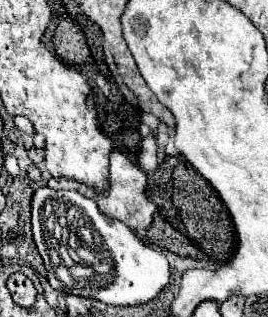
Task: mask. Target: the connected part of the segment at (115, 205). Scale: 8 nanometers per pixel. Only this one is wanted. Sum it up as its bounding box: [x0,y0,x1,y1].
[47,151,157,231]

